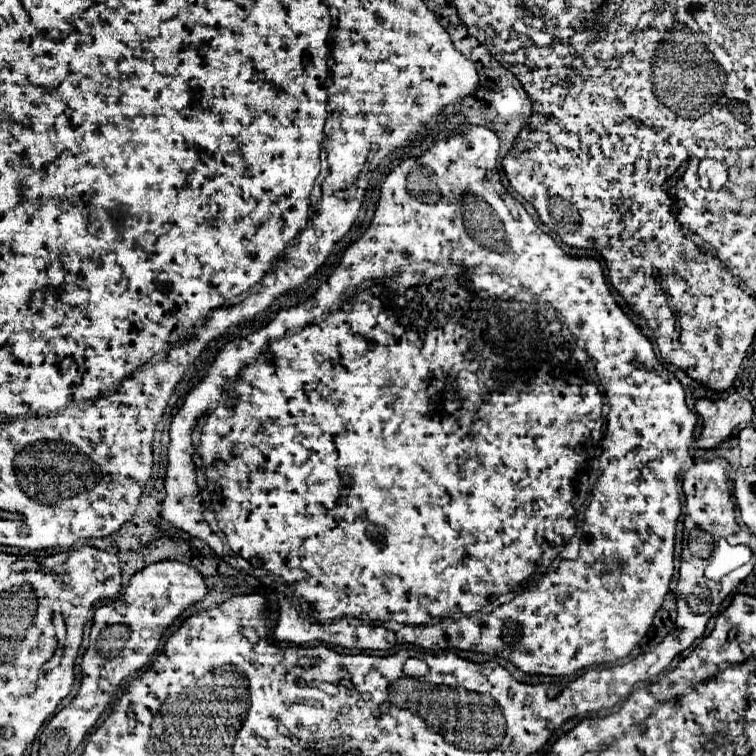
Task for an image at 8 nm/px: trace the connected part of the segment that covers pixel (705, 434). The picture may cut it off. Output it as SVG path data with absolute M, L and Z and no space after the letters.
M699 400L695 404L697 414L703 420L703 432L697 438L699 448L715 448L721 444L735 426L749 424L753 418L753 406L747 400Z

